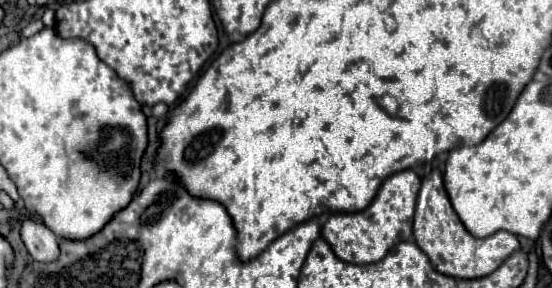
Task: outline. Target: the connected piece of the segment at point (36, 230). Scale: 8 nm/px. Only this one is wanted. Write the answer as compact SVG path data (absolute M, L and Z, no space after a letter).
M24 220L20 228L20 236L36 262L54 262L60 256L58 236L52 234L42 222Z

